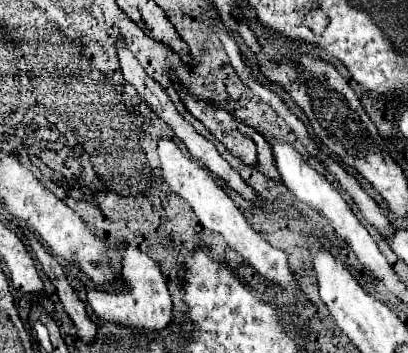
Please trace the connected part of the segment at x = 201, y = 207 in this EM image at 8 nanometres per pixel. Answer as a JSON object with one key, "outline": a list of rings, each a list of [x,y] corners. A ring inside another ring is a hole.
{"outline":[[[161,138],[159,140],[159,158],[161,158],[161,170],[163,170],[163,178],[165,182],[169,184],[169,188],[173,192],[177,192],[191,208],[193,212],[197,214],[199,222],[213,230],[213,232],[219,232],[223,234],[223,238],[227,240],[227,244],[231,248],[235,248],[261,276],[281,284],[285,290],[293,292],[297,286],[295,286],[295,278],[293,274],[289,272],[289,266],[287,266],[287,254],[283,250],[277,250],[273,248],[269,242],[265,242],[263,236],[259,236],[245,220],[245,216],[239,212],[239,208],[233,204],[233,200],[225,194],[225,190],[215,182],[215,176],[199,162],[193,162],[191,158],[187,158],[179,146],[169,140],[169,138]]]}

